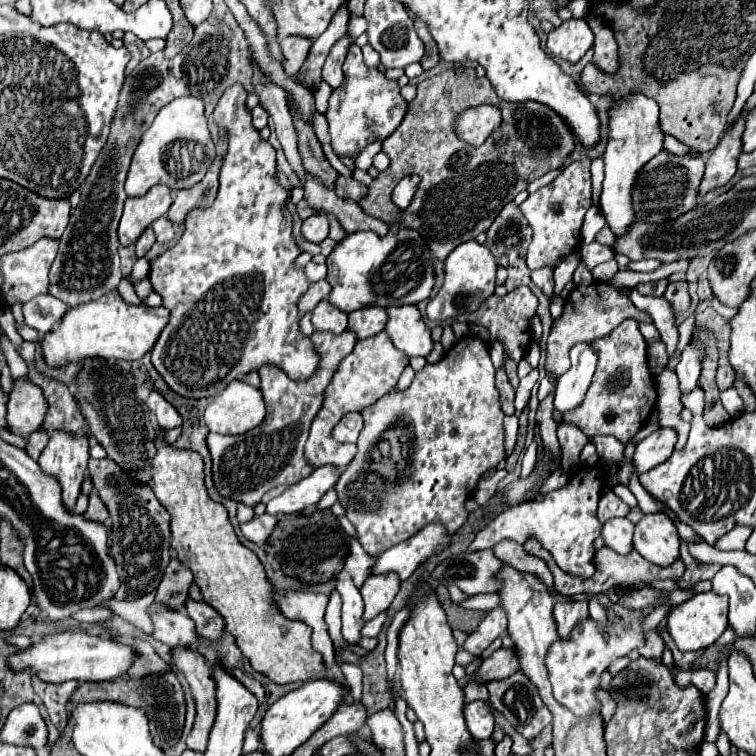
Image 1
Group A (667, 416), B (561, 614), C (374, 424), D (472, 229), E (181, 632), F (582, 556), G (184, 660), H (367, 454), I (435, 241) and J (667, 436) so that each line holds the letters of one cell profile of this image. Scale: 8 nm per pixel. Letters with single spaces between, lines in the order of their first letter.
A
B
C H
D I
E
F
G
J

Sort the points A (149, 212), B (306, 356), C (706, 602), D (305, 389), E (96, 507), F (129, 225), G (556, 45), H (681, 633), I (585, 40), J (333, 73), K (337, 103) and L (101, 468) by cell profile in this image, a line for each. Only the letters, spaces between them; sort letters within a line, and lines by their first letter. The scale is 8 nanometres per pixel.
A F
B
C H
D
E
G I
J
K
L

